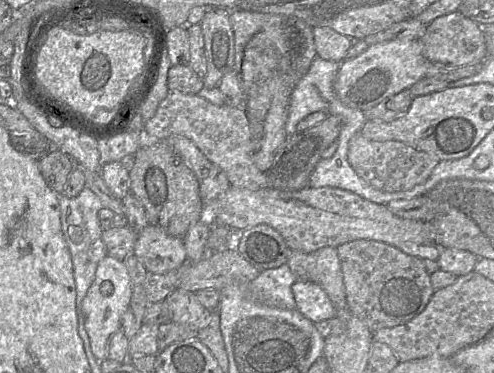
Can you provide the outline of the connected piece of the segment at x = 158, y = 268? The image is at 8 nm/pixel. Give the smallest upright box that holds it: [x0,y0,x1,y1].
[134,224,187,273]

